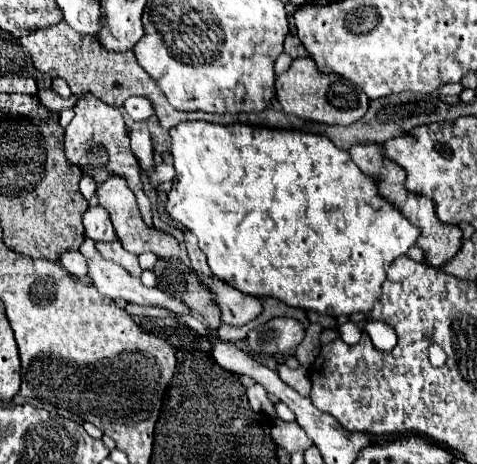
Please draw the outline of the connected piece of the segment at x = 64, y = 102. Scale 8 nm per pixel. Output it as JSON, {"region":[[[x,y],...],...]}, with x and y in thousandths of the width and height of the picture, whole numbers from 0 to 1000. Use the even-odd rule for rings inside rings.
{"region":[[[96,192],[96,196],[80,196],[80,209],[88,213],[88,222],[96,222],[96,231],[105,231],[109,239],[130,239],[138,231],[155,231],[164,218],[164,205],[147,205],[147,209],[126,209],[122,200]]]}

